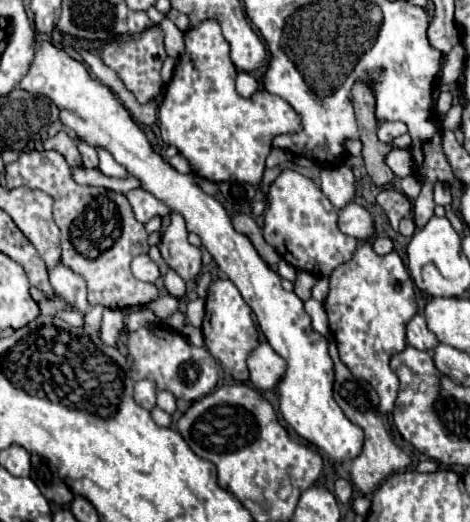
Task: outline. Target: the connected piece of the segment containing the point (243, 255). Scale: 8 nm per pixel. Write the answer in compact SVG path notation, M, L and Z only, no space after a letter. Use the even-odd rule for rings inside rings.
M51 42L37 44L31 70L21 80L19 88L31 94L49 96L61 110L61 122L67 126L69 132L75 132L75 138L81 138L91 146L107 148L113 158L127 168L131 176L141 180L147 192L151 192L173 212L179 212L185 218L189 232L195 232L201 238L213 260L239 288L243 300L255 312L259 328L271 348L287 360L287 372L277 386L277 392L281 396L281 414L285 422L301 438L321 448L333 462L355 458L363 446L363 432L359 426L347 420L347 416L333 400L335 372L333 360L329 356L327 338L311 328L311 316L305 312L303 300L295 292L283 290L281 276L265 264L265 260L253 248L251 240L235 232L221 202L205 194L195 184L193 174L179 174L177 170L173 170L153 150L143 130L133 122L131 114L123 108L115 94L101 82L93 80L81 62L69 58L61 48L53 46Z

